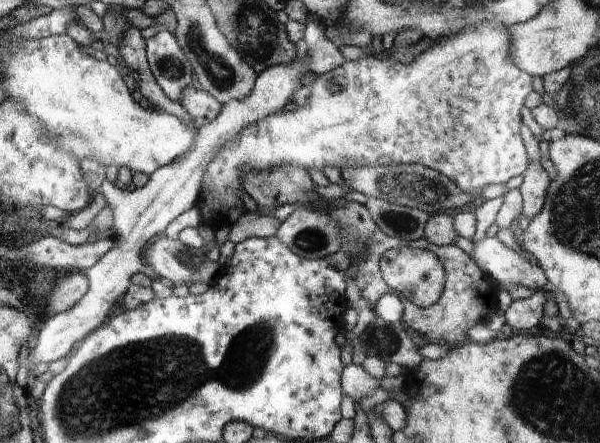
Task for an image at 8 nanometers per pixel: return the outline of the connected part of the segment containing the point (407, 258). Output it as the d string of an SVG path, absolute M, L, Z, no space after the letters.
M421 246L419 248L400 247L386 251L380 260L380 271L383 281L402 298L419 308L435 305L445 289L445 269L437 255Z

